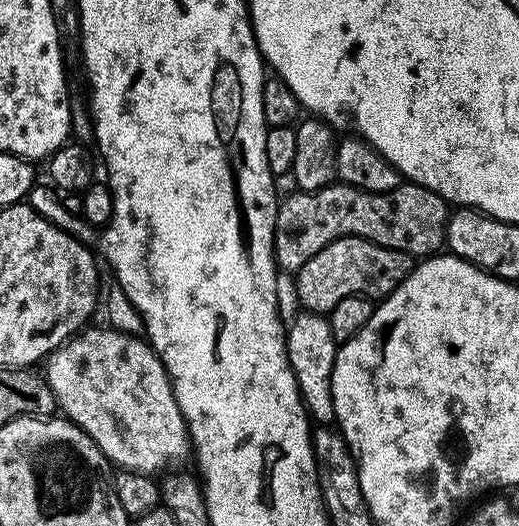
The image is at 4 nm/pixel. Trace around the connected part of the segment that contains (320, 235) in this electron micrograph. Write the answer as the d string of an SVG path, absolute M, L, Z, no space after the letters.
M334 182L318 192L293 190L277 206L277 221L273 235L273 256L282 273L296 274L307 261L315 258L323 246L335 242L341 236L358 236L391 250L403 250L414 258L428 258L446 247L445 227L451 215L450 205L438 194L418 184L402 182L398 188L383 194L361 192L355 186Z

